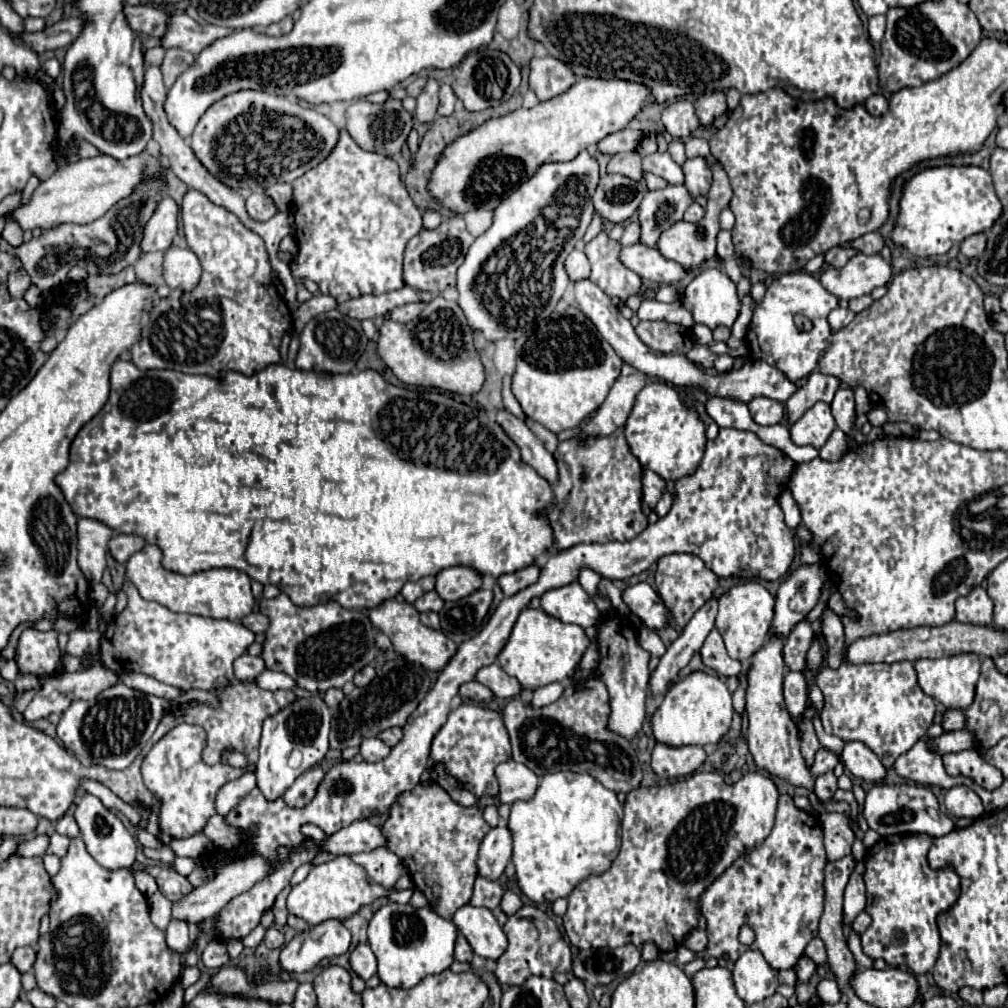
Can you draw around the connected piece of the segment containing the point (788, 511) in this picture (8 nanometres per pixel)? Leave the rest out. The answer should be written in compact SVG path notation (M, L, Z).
M784 493L784 497L780 497L780 505L782 505L784 517L786 517L786 525L790 529L794 529L794 521L798 521L798 505L796 505L796 501L792 499L790 493Z

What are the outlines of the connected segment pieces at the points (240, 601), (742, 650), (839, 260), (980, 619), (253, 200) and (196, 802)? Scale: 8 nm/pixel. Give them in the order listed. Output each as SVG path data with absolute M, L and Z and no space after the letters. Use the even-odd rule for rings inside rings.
M146 545L140 553L134 553L126 563L126 579L134 583L146 601L156 601L174 613L192 613L214 619L240 621L254 609L254 597L250 591L250 577L236 569L210 569L194 575L178 575L166 571L160 563L162 551L158 545Z
M756 581L740 583L730 587L718 601L718 615L716 615L716 629L720 631L728 655L738 661L748 661L764 643L772 625L774 617L774 603L776 599Z
M834 247L834 249L830 249L830 251L824 255L824 259L826 259L826 265L840 269L840 267L844 267L854 255L858 255L858 253L860 253L860 251L858 251L856 247Z
M982 587L972 589L966 597L960 597L956 601L956 621L960 623L986 627L992 625L992 617L994 617L994 603Z
M254 193L246 199L246 211L248 211L250 219L254 219L254 221L268 221L270 217L274 217L278 213L272 199L268 199L262 193Z
M182 723L174 727L170 733L166 733L158 743L154 743L154 747L142 761L144 785L160 801L158 811L160 831L172 835L174 839L186 839L200 833L206 821L216 813L214 797L218 789L224 783L242 777L244 773L254 773L256 769L252 761L242 769L232 767L228 763L216 763L210 767L200 757L204 747L206 747L206 731L200 725Z

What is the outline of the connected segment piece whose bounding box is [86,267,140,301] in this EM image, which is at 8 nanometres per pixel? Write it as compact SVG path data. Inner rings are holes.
M128 267L128 269L124 269L124 271L116 273L116 275L106 275L106 277L96 275L96 277L88 277L88 279L86 279L86 287L88 287L88 289L92 291L92 295L100 301L100 299L104 299L110 291L114 291L114 289L126 285L126 283L134 283L134 281L140 281L140 279L138 279L138 275L134 273L134 267Z

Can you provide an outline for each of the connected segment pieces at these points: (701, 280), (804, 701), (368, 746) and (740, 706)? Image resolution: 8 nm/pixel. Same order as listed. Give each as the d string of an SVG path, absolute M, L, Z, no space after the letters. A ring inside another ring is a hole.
M716 267L702 269L690 281L690 285L684 291L682 305L692 313L694 323L702 323L710 329L716 329L720 325L732 329L732 325L734 325L734 321L738 319L738 313L740 313L740 297L738 297L738 291L736 291L736 283L724 271L720 271Z
M788 671L784 677L784 699L792 717L802 717L808 705L808 685L802 671Z
M370 737L364 739L360 745L360 755L364 761L380 761L390 753L390 747L384 745L384 741L380 741L378 737Z
M747 670L743 671L739 675L739 686L737 690L732 694L733 708L734 711L741 716L745 712L745 694L747 689Z

